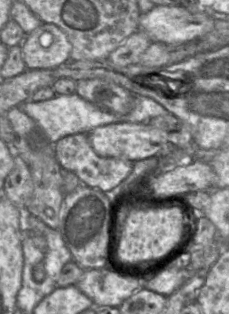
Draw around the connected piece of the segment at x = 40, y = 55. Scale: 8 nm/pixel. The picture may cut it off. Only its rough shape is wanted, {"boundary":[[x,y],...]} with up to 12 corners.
{"boundary":[[53,23],[21,43],[26,69],[55,69],[72,45]]}

